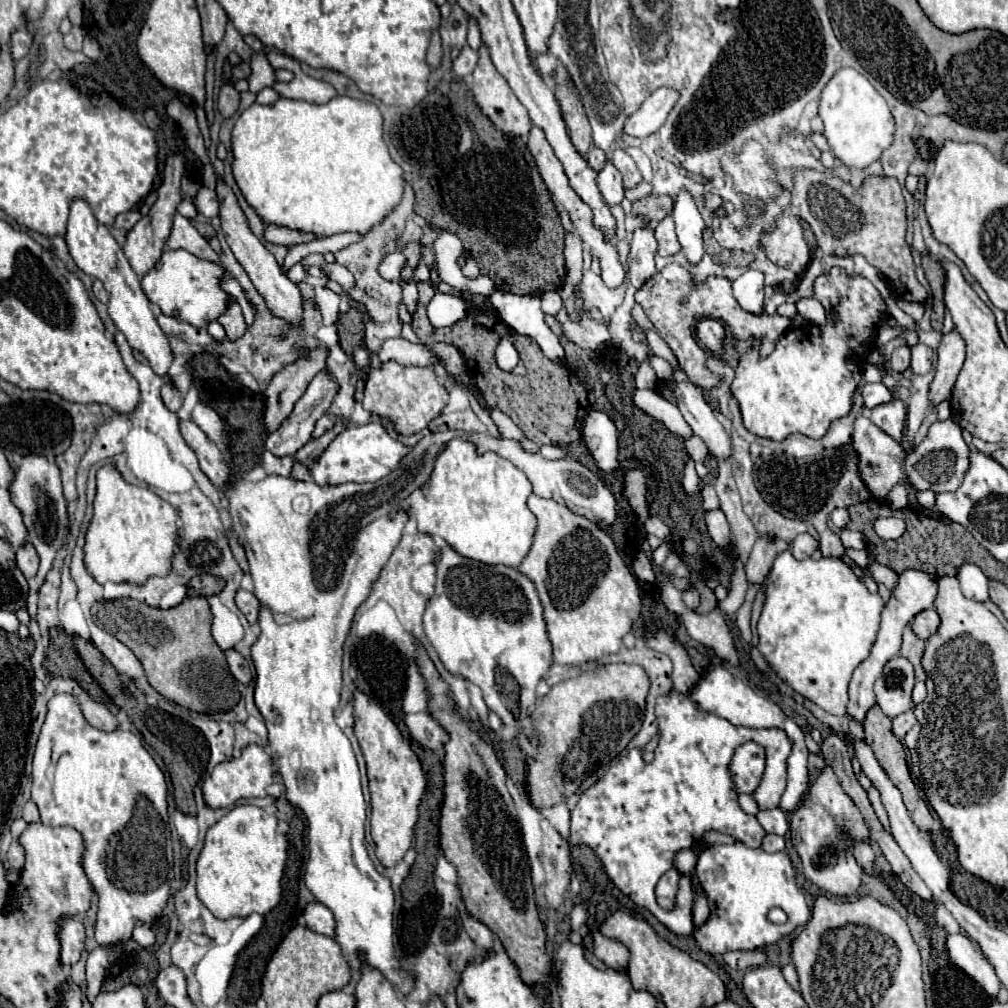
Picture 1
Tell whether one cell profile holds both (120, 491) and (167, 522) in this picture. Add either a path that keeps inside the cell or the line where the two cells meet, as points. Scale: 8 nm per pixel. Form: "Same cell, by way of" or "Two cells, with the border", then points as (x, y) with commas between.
Same cell, by way of (143, 508)

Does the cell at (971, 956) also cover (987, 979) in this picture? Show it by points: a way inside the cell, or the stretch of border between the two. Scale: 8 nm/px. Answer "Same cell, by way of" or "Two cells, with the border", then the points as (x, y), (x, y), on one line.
Same cell, by way of (981, 967)

